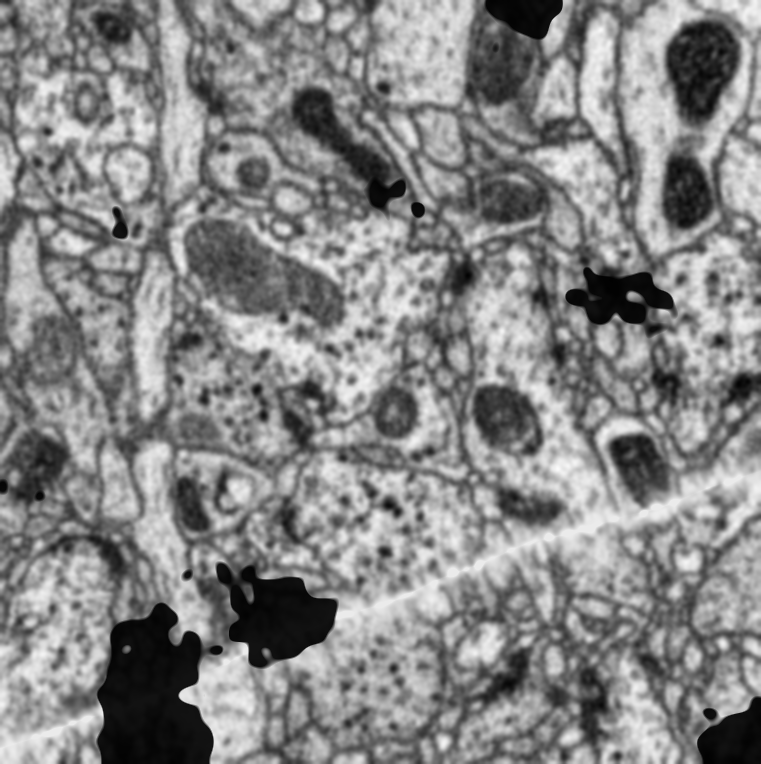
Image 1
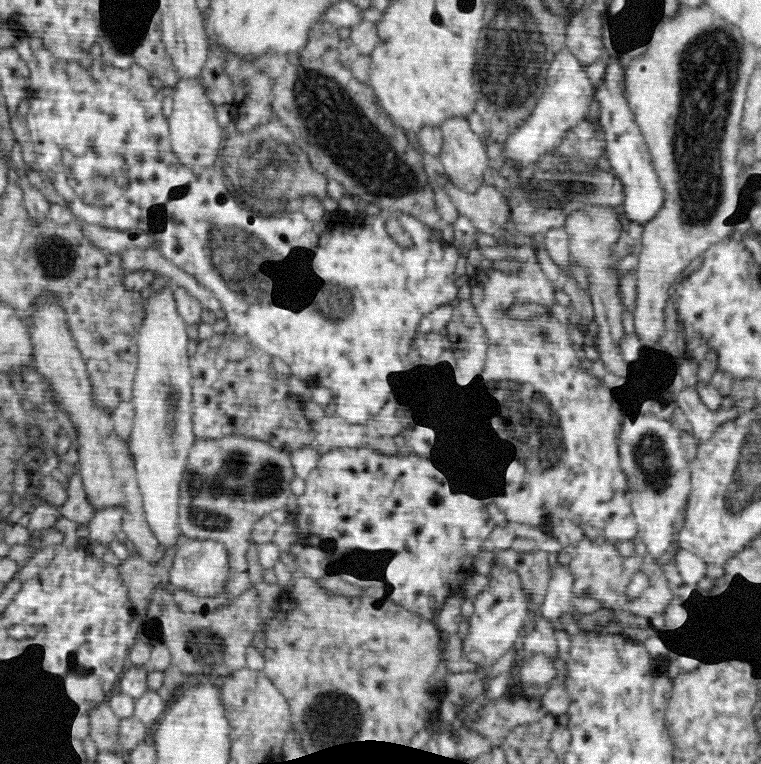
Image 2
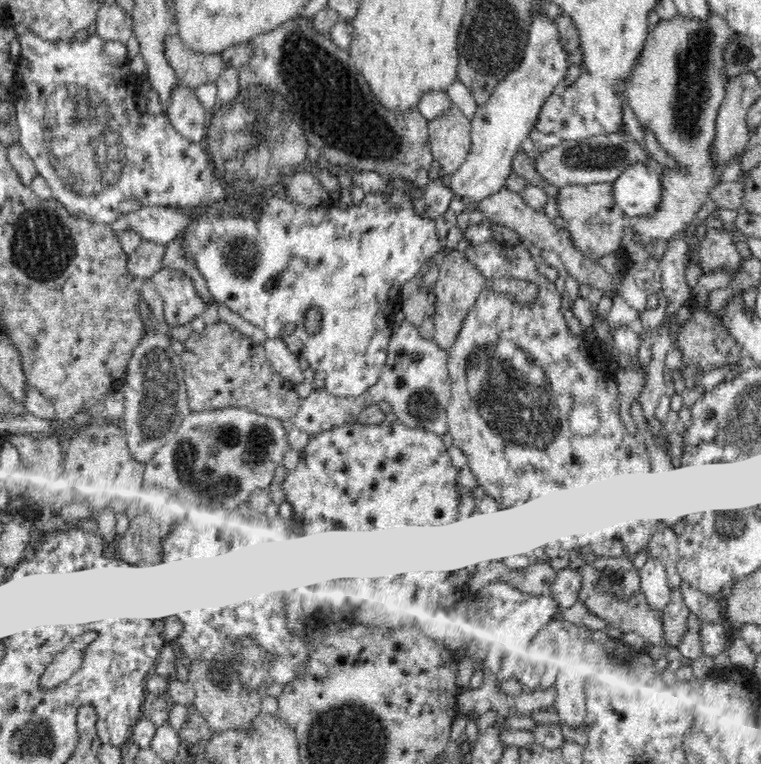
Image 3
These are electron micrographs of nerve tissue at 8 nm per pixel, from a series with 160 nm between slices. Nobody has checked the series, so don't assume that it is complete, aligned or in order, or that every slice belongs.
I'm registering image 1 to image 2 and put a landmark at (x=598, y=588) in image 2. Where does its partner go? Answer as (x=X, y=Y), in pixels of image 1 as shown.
(x=607, y=585)

